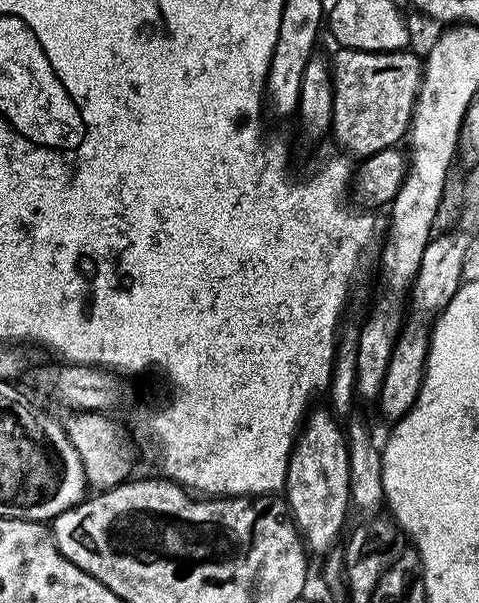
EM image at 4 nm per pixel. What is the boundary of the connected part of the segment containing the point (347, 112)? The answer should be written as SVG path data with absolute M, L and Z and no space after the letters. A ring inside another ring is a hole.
M342 49L335 50L336 58L331 58L330 64L332 67L332 86L334 87L334 111L332 112L332 128L331 136L336 136L336 141L341 145L343 152L352 159L363 159L374 155L383 149L391 149L399 146L401 142L408 136L408 130L412 128L412 112L416 106L416 96L420 90L420 84L424 78L424 66L421 58L415 57L412 51L397 51L395 53L375 53L374 51L358 51L357 49Z

